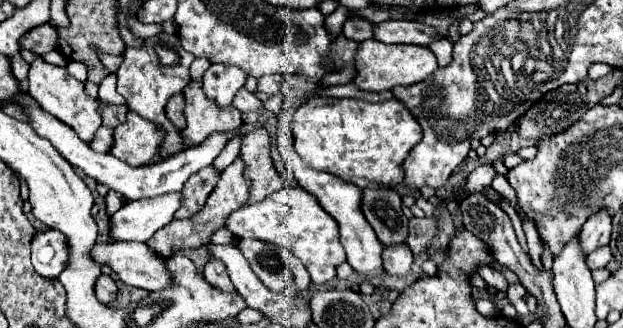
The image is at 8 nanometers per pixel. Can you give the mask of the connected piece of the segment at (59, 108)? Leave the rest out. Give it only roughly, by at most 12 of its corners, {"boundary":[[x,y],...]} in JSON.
{"boundary":[[30,64],[28,92],[44,110],[92,142],[100,100],[66,68]]}

